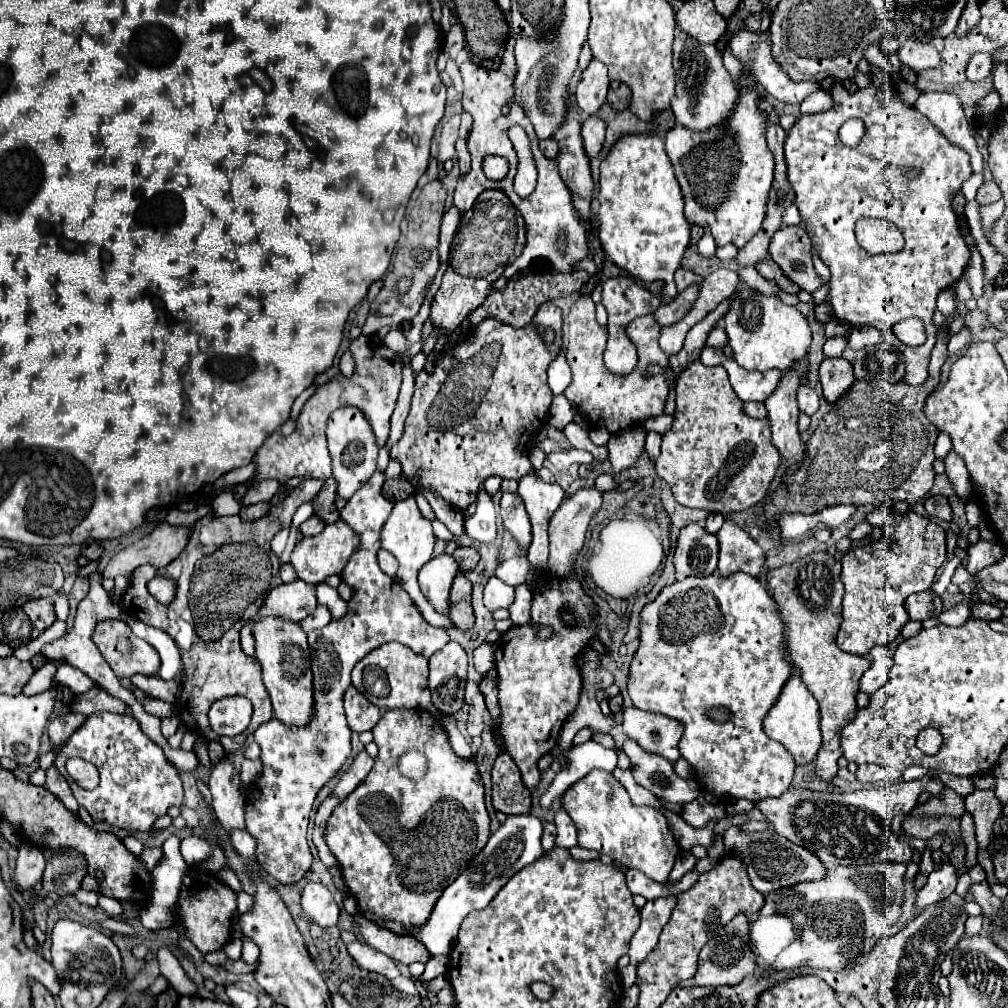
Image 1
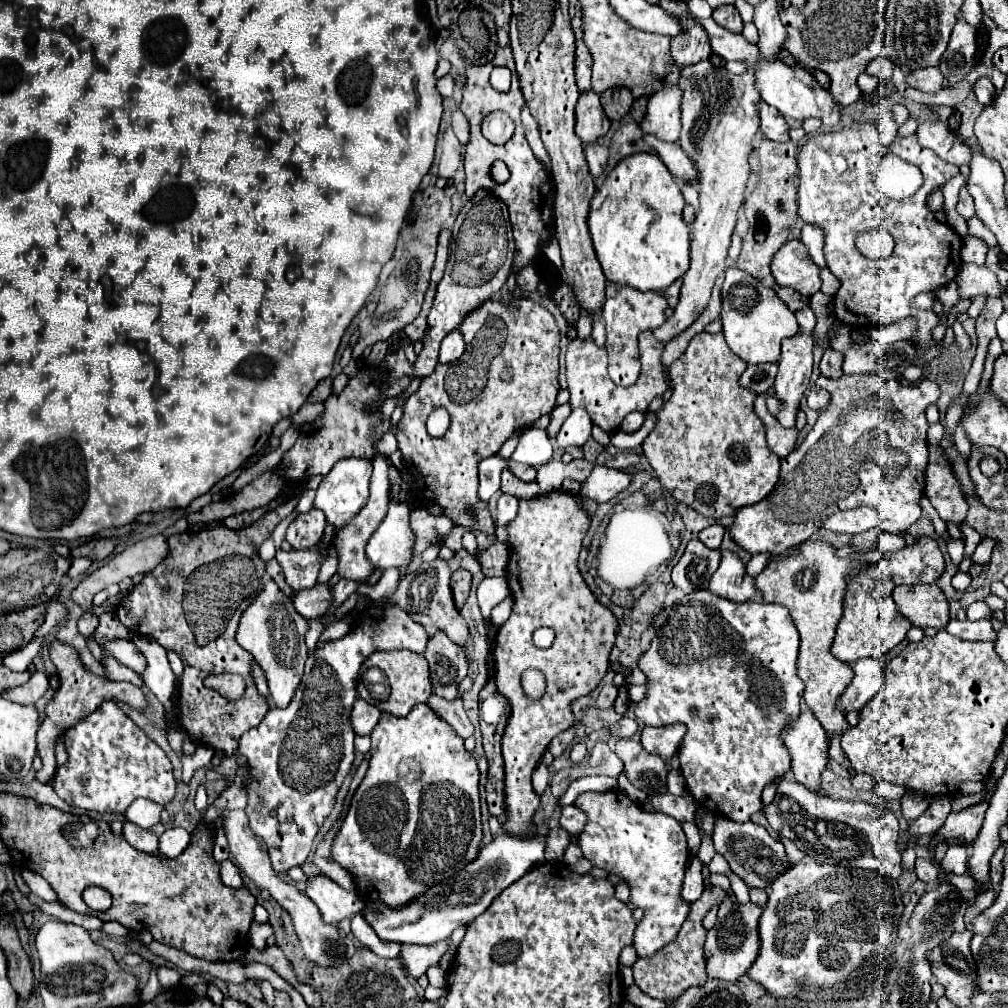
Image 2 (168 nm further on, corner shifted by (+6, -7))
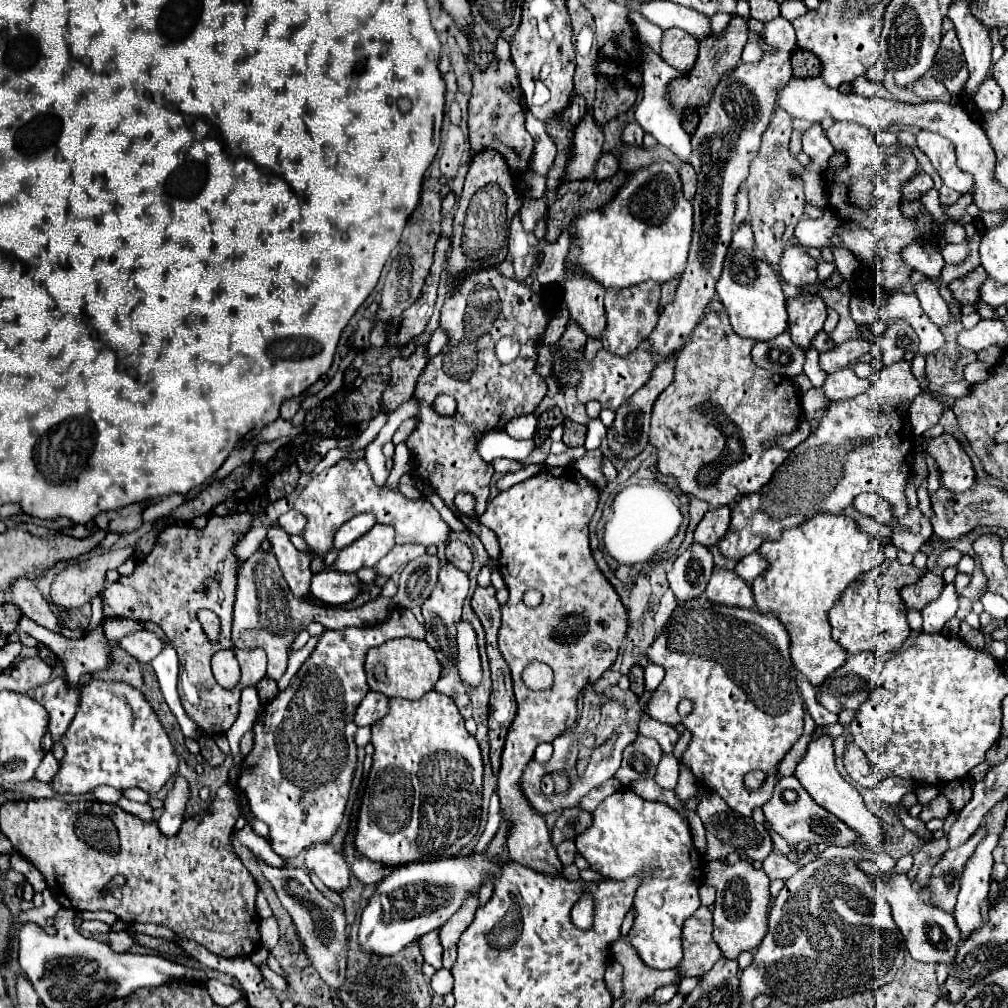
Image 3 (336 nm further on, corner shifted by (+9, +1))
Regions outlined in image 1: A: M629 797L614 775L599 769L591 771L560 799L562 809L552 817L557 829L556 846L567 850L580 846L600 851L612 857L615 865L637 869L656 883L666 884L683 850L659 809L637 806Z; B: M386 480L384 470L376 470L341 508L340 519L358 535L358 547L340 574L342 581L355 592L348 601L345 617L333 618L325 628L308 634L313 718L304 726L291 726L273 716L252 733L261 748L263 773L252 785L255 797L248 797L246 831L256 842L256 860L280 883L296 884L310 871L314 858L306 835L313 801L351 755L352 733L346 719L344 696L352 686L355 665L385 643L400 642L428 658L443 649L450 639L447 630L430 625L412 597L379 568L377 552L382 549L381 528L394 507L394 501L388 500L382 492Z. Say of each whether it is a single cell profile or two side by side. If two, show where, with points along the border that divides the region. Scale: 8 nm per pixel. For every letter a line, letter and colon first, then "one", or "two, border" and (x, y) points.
A: two, border (562, 809), (576, 826), (578, 845)
B: one

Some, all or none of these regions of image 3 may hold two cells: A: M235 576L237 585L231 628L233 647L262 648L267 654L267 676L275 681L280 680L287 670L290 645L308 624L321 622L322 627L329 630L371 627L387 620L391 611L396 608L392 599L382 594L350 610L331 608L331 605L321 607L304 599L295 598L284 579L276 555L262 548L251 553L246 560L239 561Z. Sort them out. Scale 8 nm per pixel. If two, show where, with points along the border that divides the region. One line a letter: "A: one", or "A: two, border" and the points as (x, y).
A: one

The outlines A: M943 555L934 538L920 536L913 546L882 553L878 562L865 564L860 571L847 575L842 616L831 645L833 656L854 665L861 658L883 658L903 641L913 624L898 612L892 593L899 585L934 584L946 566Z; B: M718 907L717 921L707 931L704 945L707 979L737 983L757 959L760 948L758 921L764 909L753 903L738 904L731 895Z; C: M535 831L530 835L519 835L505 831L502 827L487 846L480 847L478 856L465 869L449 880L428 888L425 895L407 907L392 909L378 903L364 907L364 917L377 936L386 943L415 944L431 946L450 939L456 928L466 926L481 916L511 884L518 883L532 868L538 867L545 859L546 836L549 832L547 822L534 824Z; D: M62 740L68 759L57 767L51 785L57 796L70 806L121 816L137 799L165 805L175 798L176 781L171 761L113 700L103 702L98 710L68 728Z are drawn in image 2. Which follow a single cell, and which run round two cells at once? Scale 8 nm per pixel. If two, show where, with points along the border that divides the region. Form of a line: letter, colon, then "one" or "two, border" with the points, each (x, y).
A: one
B: one
C: one
D: one

